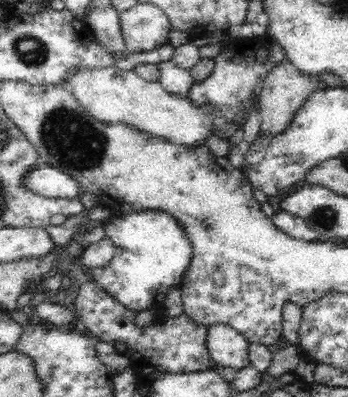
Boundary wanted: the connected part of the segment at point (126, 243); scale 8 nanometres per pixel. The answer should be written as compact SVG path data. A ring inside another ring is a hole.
M153 210L115 214L103 228L115 244L115 253L105 267L89 270L90 280L133 315L155 309L157 319L163 319L165 295L171 287L181 286L193 259L193 248L185 231L171 215Z

